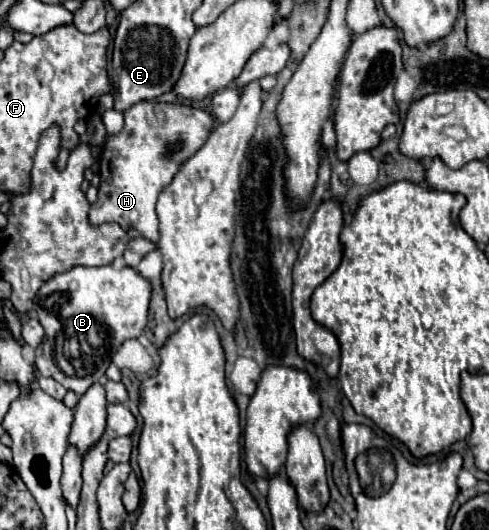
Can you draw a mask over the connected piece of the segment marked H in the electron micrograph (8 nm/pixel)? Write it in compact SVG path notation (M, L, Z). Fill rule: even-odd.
M139 102L127 108L125 112L125 126L121 132L111 134L99 156L99 198L95 204L91 204L89 212L89 222L93 226L105 224L105 222L117 222L123 230L135 228L141 232L143 238L151 240L153 244L159 242L159 220L155 214L155 204L157 196L161 194L167 184L175 178L175 172L205 144L209 132L213 128L213 118L209 112L201 108L193 108L187 104L173 104L173 102Z

